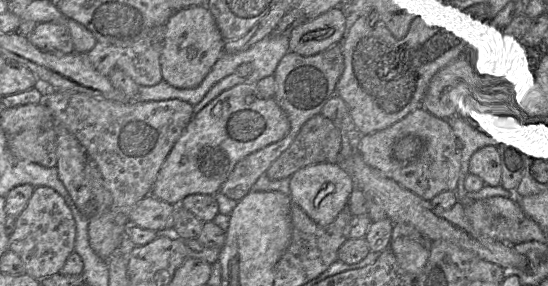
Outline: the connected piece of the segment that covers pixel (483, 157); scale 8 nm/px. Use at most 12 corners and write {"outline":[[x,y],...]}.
{"outline":[[504,142],[477,150],[470,173],[486,185],[501,184]]}

